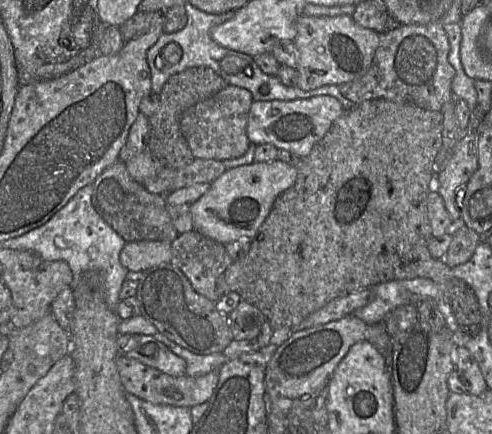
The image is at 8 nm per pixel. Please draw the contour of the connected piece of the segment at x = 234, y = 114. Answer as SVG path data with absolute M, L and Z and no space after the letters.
M226 85L216 94L197 102L185 110L180 119L180 129L194 158L225 161L227 159L238 158L246 153L250 146L247 135L247 120L252 102L252 95L247 89Z

